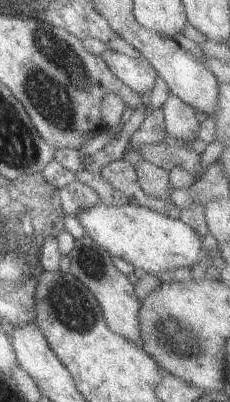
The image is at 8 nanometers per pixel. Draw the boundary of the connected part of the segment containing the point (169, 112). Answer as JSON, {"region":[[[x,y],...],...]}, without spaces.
{"region":[[[168,96],[162,98],[164,104],[160,106],[162,114],[164,114],[164,130],[166,136],[180,140],[182,142],[194,142],[196,140],[196,132],[198,132],[198,122],[196,122],[196,112],[186,106],[184,102],[180,102],[176,96]]]}

